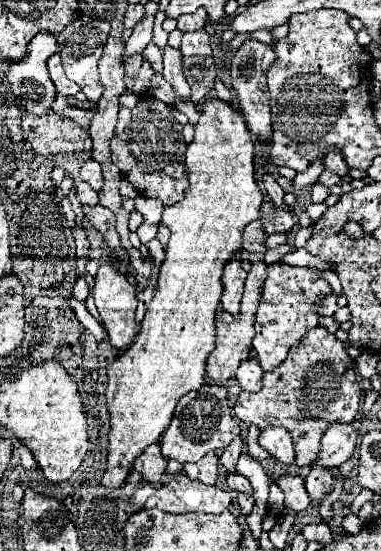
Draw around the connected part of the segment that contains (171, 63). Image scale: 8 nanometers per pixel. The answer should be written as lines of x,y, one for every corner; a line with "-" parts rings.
165,47
165,57
163,57
163,77
165,81
177,91
181,97
189,97
189,85
183,75
183,53
173,47

